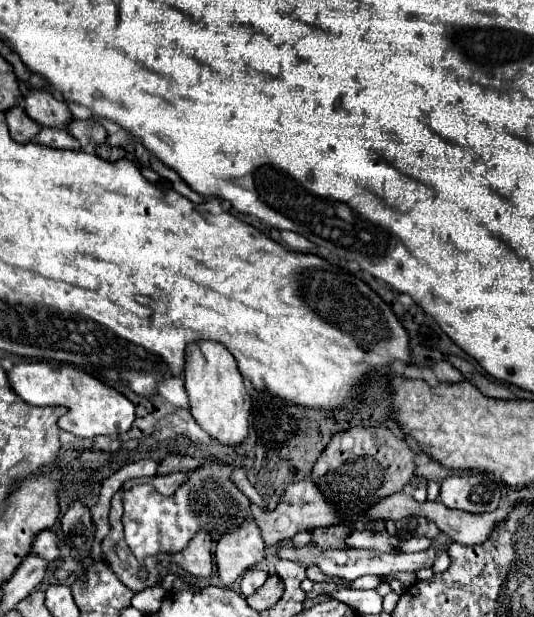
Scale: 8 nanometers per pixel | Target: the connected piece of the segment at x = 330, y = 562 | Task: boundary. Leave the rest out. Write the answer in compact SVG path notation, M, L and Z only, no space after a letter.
M283 541L275 549L275 555L279 559L299 561L299 565L303 565L303 567L317 565L321 569L321 573L327 575L327 577L341 577L343 581L355 581L357 577L363 577L363 575L383 575L383 577L387 577L387 575L397 573L397 571L417 571L417 569L423 569L423 567L431 567L439 547L447 547L447 545L433 545L431 549L419 551L419 553L403 553L403 551L381 553L381 551L367 551L367 549L319 549L317 545L293 547L293 545L287 545Z

